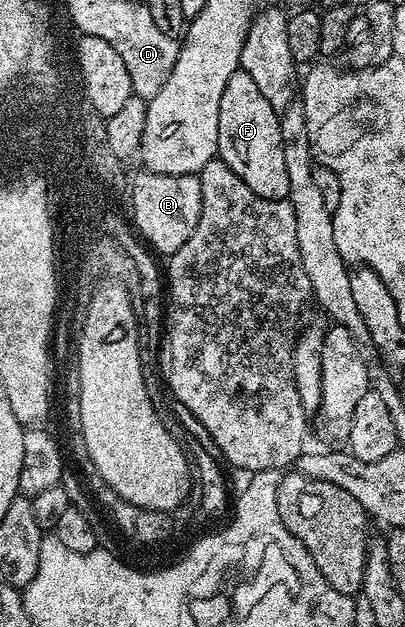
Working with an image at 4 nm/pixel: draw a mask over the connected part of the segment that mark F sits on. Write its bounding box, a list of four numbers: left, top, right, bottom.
[218,69,290,199]

